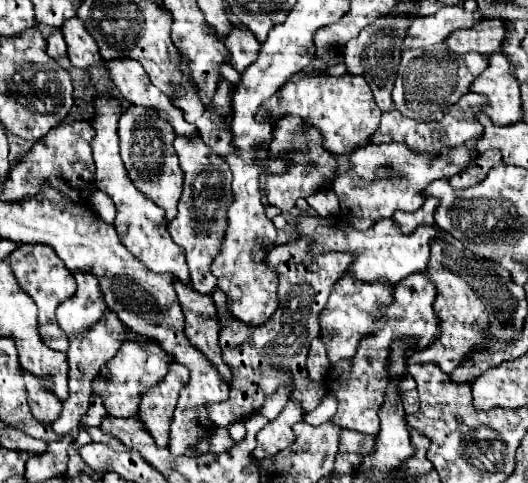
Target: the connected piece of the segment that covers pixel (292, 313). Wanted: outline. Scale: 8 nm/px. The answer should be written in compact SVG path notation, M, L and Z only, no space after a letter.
M299 236L291 242L277 244L269 252L267 264L273 266L279 274L281 304L277 310L283 310L283 314L275 314L267 324L259 328L249 328L245 324L239 324L237 320L231 320L229 312L225 312L227 310L225 296L221 296L221 292L213 296L221 324L219 342L223 348L223 358L233 370L229 400L209 406L209 416L217 426L229 426L237 420L249 420L263 406L265 398L289 380L295 382L295 390L291 398L301 402L305 412L317 408L317 404L327 394L323 384L315 384L309 380L305 360L311 340L321 334L321 326L319 326L321 310L327 304L333 284L341 276L345 276L345 268L353 264L353 256L349 256L349 252L325 252L325 256L309 256L309 240L301 240Z

